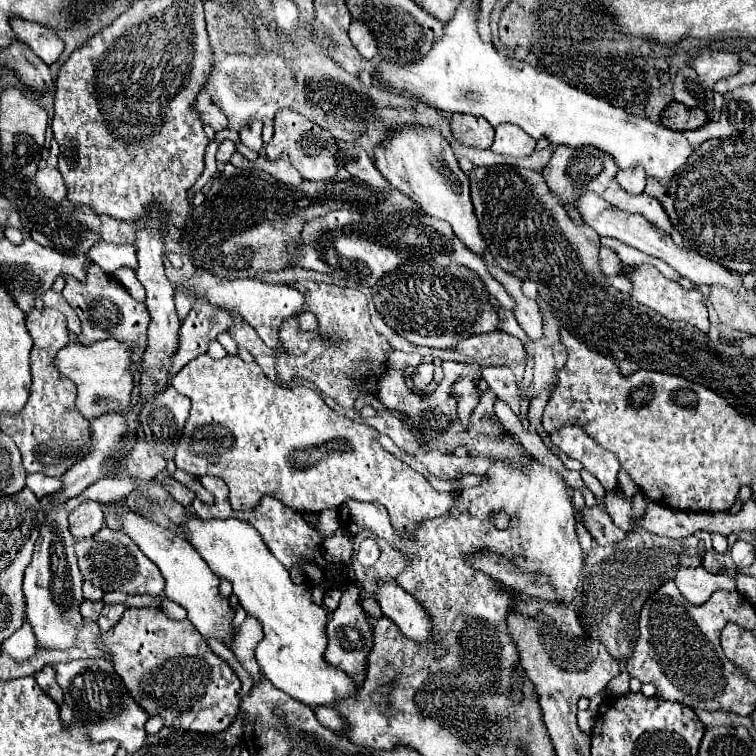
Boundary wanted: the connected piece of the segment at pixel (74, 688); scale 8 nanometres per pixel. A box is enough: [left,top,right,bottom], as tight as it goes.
[55,659,149,755]

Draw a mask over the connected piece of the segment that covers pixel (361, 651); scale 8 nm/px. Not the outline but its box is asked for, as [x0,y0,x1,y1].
[323,585,373,675]

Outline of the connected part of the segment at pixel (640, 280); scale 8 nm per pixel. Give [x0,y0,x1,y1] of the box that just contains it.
[621,265,709,333]

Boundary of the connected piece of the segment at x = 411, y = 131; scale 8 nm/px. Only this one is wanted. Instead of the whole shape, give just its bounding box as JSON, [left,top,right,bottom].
[375,127,489,259]

